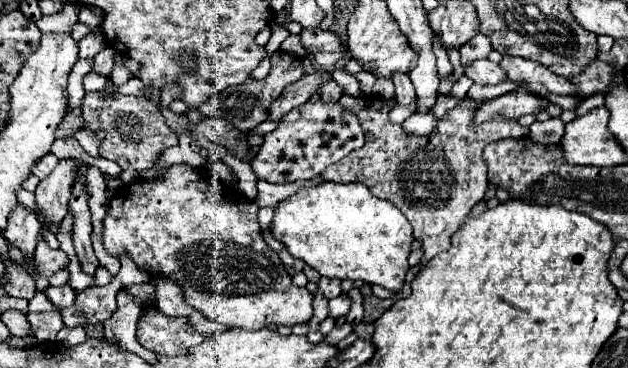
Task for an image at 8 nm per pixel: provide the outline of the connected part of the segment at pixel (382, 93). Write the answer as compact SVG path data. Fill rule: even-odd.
M377 77L375 85L373 85L373 95L383 97L383 99L391 99L393 97L393 83L387 77Z

